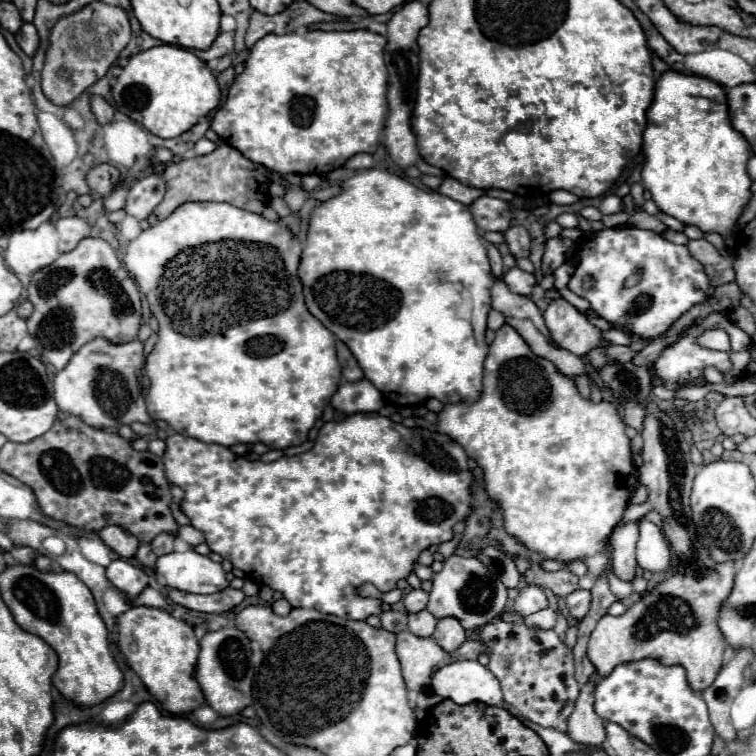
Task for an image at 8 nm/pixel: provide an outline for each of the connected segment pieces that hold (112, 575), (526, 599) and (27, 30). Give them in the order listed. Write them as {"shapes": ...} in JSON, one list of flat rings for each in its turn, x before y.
{"shapes":[[[115,559,107,567,107,579,113,587,125,593,127,599,135,599,149,585,149,575,125,559]],[[527,585,519,597,515,599,515,605,513,605,513,611,521,617,527,617,539,609,545,609,547,607,547,597,543,593,541,587,537,585]],[[23,23,21,29,19,29,19,33,15,35,15,39,17,39,19,47,21,47,29,57,35,55,37,47,39,47,39,35,37,35,37,29,35,29,33,23]]]}

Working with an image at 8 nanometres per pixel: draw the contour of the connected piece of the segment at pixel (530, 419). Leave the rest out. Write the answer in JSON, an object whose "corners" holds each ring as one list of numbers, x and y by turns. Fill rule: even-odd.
{"corners":[[503,325,503,329,499,329,495,333,495,341,489,347,489,355,485,359,485,373,483,373,483,391,481,397,475,403,457,403,457,405,445,405,443,411,439,413,439,425,437,425,439,433,449,435,453,441,457,441,469,457,473,457,481,469,485,471,485,489,489,493,491,499,501,503,501,511,503,511,503,519,505,519,505,531,513,537,517,537,525,547,529,547,531,551,543,553,549,559,557,559,557,561,573,561,573,559,581,559,587,563,589,573,591,575,599,575,605,567,611,565,609,561,609,551,603,549,605,539,611,535,611,531,615,529,615,525,619,523,625,505,631,497,631,491,637,485,637,469,631,461,631,447,629,447,629,439,625,435,625,423,621,421,615,403,611,401,601,401,601,403,593,403,593,401,585,401,579,397,575,381,569,377,563,377,555,365,551,365,551,361,535,357,535,353,531,353,529,345,523,341,523,337,511,327,511,325]]}

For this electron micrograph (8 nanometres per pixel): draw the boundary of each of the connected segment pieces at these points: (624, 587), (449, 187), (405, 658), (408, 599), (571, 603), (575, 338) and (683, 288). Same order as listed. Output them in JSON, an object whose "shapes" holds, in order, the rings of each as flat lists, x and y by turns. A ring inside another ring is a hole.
{"shapes":[[[609,571,609,585,611,585,611,591,615,593,615,597,617,597,619,601,623,601,623,599,627,599,627,597,633,595,633,587,631,587,631,583,627,583,627,581,619,581,619,579,613,575,613,571]],[[445,177,445,181,439,187,439,193,447,195,447,197,451,197,451,199,463,203,463,205,471,205,471,201,475,201,477,197,485,195,481,189,467,187,467,185,463,185,463,183,459,183,459,181,451,179,451,177]],[[401,631,397,635,397,657,403,679,413,691,425,691,437,669,455,661,477,659,481,653,489,653,489,647,481,641,465,641,457,653,447,653,439,649,431,637,421,639,409,631]],[[411,589,403,597,407,613,419,613,419,611,423,611,427,607,427,601,429,601,429,595,423,589]],[[573,591,565,597,565,605,569,615,573,615,575,619,583,619,589,611,589,603,591,603,591,593,589,591]],[[555,299,549,303,547,311,543,313,547,329,553,337,553,341,561,347,571,351,573,355,585,355,593,347,607,345,607,341,601,339,601,331,593,327,585,315,581,315,573,305,569,305,565,299]],[[637,227,601,229,601,233,597,231,593,237,583,237,579,241,577,267,569,281,569,289,587,299,591,309,609,321,613,329,645,341,661,337,683,313,709,301,709,279,703,265,687,253,687,247,673,245,657,233],[635,269,641,269,643,273,639,285,625,287,625,279],[585,277,593,279,591,287,583,285]]]}

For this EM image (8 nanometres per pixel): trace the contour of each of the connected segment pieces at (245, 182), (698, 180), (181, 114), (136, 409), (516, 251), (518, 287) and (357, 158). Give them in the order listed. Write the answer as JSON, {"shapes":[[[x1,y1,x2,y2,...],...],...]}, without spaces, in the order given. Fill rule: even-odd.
{"shapes":[[[227,143,219,145,209,155,167,165,161,179,167,185,167,191,163,201,155,207,157,219,167,219,179,205,187,201,225,201,245,211,263,213,263,209,267,207,267,195,261,189,269,189,269,185,273,183,271,171,267,167,245,159,235,147]],[[667,71,657,81,653,105,647,111,647,129,643,133,643,185,651,193,657,207,681,221,695,225,703,233,719,233,729,249,733,249,733,233,737,221,751,199,751,177,747,175,747,161,751,157,745,137,731,127,725,103,725,89,705,77]],[[157,45,133,55,117,77,111,93,121,113,161,139,183,135,197,125,199,117,213,111,221,99,219,85,207,63,175,45]],[[95,339,83,345,75,357,67,363,65,369,61,369,55,375,55,403,59,411,79,417,83,423,95,429,119,429,123,425,131,425,135,421,139,423,153,423,153,419,147,413,145,401,139,393,139,375,143,367,143,345,139,341,131,341,125,345,111,345,109,341],[105,373,115,373,123,379,121,387,111,385,103,387,101,379]],[[511,227,505,231,505,241,509,243,509,249,515,259,529,257,529,233,525,227]],[[513,267,509,269,505,275,503,275,503,281,507,283,507,287,513,291,513,293,519,293,519,295,531,295,533,291,533,285,537,285,537,279,533,273,527,273,519,267]],[[359,153,359,155,353,155,347,163,345,163,345,167,347,169,369,169,369,167,373,167,373,157,369,155,369,153]]]}

